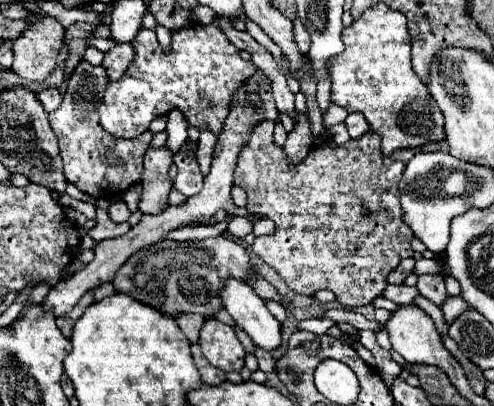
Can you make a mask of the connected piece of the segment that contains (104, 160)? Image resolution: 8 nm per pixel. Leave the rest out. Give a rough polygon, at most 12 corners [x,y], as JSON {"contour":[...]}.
{"contour":[[81,60],[49,114],[65,178],[93,198],[141,180],[153,136],[89,118],[107,70]]}

